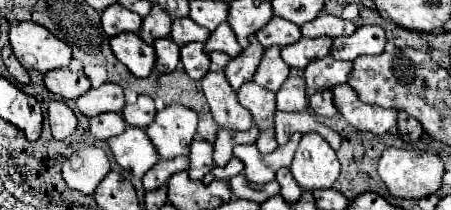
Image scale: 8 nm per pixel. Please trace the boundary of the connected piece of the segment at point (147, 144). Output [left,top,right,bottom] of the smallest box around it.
[107,126,159,178]

